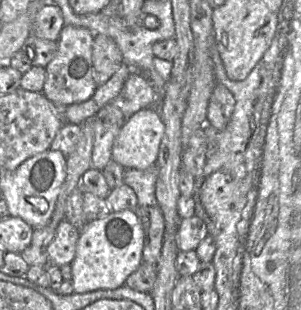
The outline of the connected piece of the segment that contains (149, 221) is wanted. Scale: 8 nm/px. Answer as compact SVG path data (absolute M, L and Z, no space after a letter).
M137 206L135 211L144 231L143 261L157 265L163 246L163 214L158 206Z

